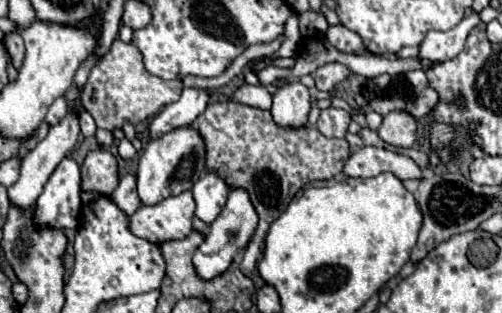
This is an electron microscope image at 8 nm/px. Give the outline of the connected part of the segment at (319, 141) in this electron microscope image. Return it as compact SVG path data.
M227 101L227 103L209 103L209 107L191 123L191 127L197 127L197 131L201 131L201 135L205 135L205 145L207 145L207 169L217 171L231 187L243 187L249 191L251 203L259 215L259 225L249 241L249 245L243 251L243 259L241 259L241 271L245 275L251 275L257 263L257 257L261 255L261 247L265 243L267 237L267 229L269 225L287 209L287 205L291 203L291 199L295 197L295 193L309 181L315 179L333 179L335 175L339 175L347 163L347 159L351 157L351 149L347 139L329 139L325 135L321 135L317 131L317 127L313 125L305 125L299 129L291 129L291 127L281 127L273 121L269 111L261 111L243 103L235 103L235 101Z

